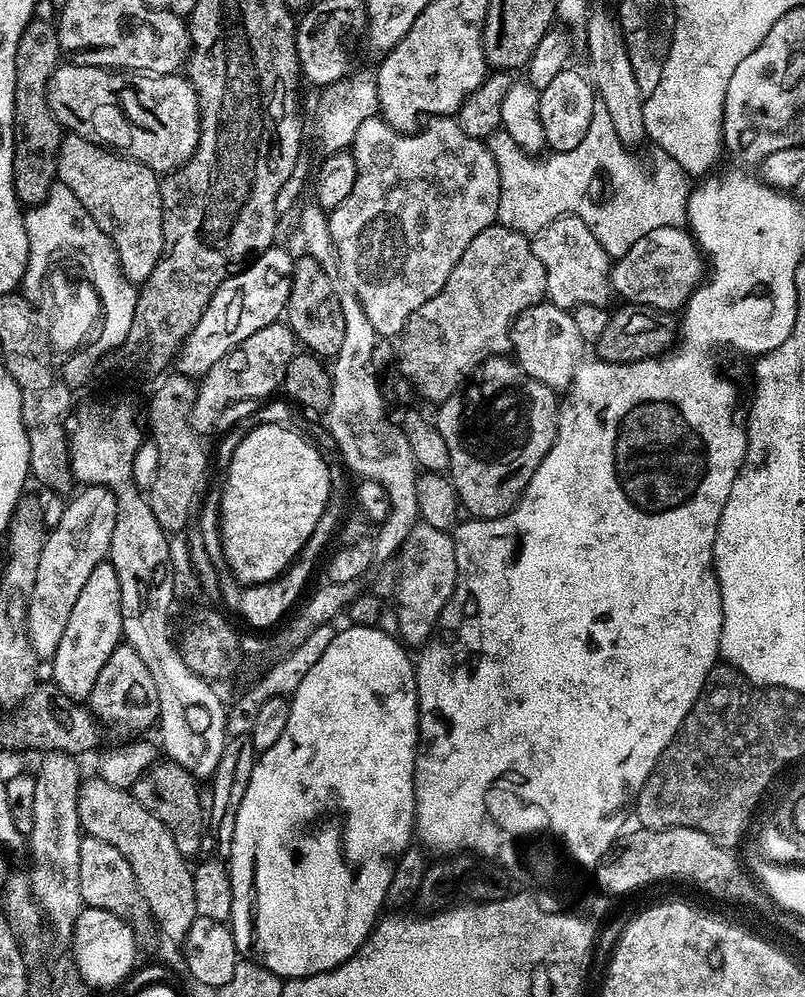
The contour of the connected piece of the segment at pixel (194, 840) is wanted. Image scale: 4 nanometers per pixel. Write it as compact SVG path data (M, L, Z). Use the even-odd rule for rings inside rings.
M164 758L150 765L130 789L135 800L146 806L146 810L150 810L150 814L154 814L154 818L158 818L166 830L170 830L170 838L174 838L178 854L185 858L199 857L204 838L206 842L206 808L203 803L200 805L200 792L196 787L197 780L187 770Z

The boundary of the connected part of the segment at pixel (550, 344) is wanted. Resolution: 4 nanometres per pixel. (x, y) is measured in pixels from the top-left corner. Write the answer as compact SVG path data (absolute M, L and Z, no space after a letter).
M551 302L530 306L512 321L510 348L521 370L553 390L566 390L572 385L576 368L582 363L586 343L574 326L571 311Z

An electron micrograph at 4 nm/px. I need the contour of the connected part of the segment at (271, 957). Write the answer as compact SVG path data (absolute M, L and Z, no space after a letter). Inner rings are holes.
M366 625L345 626L337 631L330 646L326 646L321 658L314 666L307 671L305 678L299 683L298 688L294 690L288 705L290 706L290 719L286 722L286 730L282 730L278 742L274 742L274 746L270 746L266 751L259 753L258 759L253 766L253 772L250 774L250 780L246 785L246 792L242 797L241 805L238 806L237 816L234 818L234 834L233 846L230 854L226 859L228 873L230 874L230 882L232 883L232 918L230 927L232 937L236 943L237 953L257 952L259 963L265 968L269 968L273 974L279 976L281 981L301 980L307 976L314 974L322 974L326 970L334 970L338 966L342 966L342 962L346 962L353 956L359 948L366 942L366 938L376 927L378 917L381 915L380 907L385 907L388 899L388 891L390 890L390 882L396 873L396 863L400 860L400 855L408 851L414 840L414 829L416 827L416 799L414 798L414 766L416 765L416 750L420 743L420 727L418 726L418 698L416 697L416 669L414 667L413 657L407 656L405 645L391 632L383 632L380 627L368 627Z

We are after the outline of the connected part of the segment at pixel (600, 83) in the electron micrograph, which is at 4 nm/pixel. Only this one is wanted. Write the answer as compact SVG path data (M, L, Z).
M593 7L586 22L586 47L588 47L588 68L592 87L599 103L606 106L606 114L610 114L610 123L614 125L614 134L623 144L637 146L645 143L646 122L644 121L644 98L638 90L638 82L634 79L634 66L630 66L630 54L626 50L624 35L620 29L620 21L604 8Z

